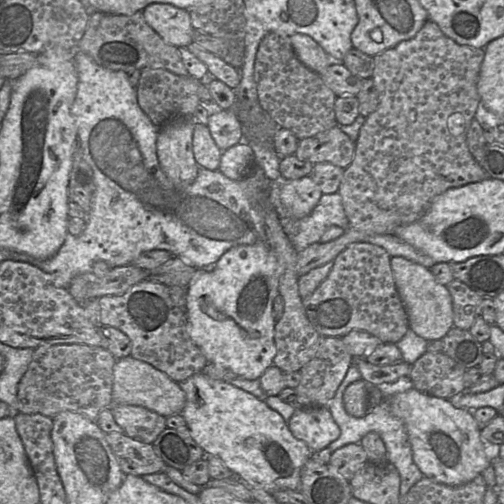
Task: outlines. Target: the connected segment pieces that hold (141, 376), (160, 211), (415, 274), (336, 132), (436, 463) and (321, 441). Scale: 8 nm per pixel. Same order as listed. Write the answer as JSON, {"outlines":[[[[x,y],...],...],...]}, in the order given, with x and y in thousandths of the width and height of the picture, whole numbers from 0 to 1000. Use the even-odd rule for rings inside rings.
{"outlines":[[[[260,704],[230,714],[222,770],[222,802],[282,806],[325,827],[357,821],[369,800],[369,782],[355,762],[302,724]]],[[[151,99],[149,131],[155,171],[141,224],[155,258],[155,294],[185,339],[188,379],[175,423],[175,444],[165,462],[155,468],[135,462],[123,490],[105,510],[89,516],[67,514],[69,528],[101,542],[111,569],[135,573],[149,548],[183,540],[185,524],[194,516],[204,516],[218,532],[226,532],[262,524],[284,500],[331,496],[345,510],[357,510],[393,534],[425,526],[460,490],[526,480],[526,438],[516,395],[528,375],[534,375],[532,399],[550,419],[558,446],[589,500],[633,480],[657,448],[667,446],[685,456],[690,452],[692,440],[673,381],[641,385],[621,419],[603,433],[581,435],[571,429],[556,397],[558,365],[563,357],[554,339],[558,312],[544,292],[520,290],[510,280],[494,280],[492,286],[504,300],[510,329],[502,343],[476,357],[458,357],[435,337],[395,331],[393,347],[377,367],[347,369],[319,335],[313,317],[312,274],[317,252],[306,248],[276,210],[270,175],[258,165],[252,145],[202,133],[177,109]]],[[[778,510],[776,532],[788,577],[808,619],[812,651],[851,679],[875,675],[899,649],[899,603],[889,571],[871,563],[849,532],[806,512]]],[[[673,248],[591,280],[585,310],[619,325],[649,321],[685,335],[700,319],[706,284]]],[[[819,768],[778,784],[770,798],[780,823],[806,845],[819,913],[843,946],[893,964],[917,962],[954,940],[988,903],[992,885],[958,879],[952,867],[954,843],[944,837],[938,819],[923,810],[901,808],[889,792],[849,784]]],[[[589,808],[569,843],[619,897],[649,889],[677,859],[651,808]]]]}

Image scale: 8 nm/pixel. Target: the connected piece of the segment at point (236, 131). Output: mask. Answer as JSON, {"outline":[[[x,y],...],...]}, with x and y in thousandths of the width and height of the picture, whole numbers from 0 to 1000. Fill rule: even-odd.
{"outline":[[[440,216],[421,224],[415,230],[411,252],[440,300],[482,280],[478,242],[460,218]]]}

